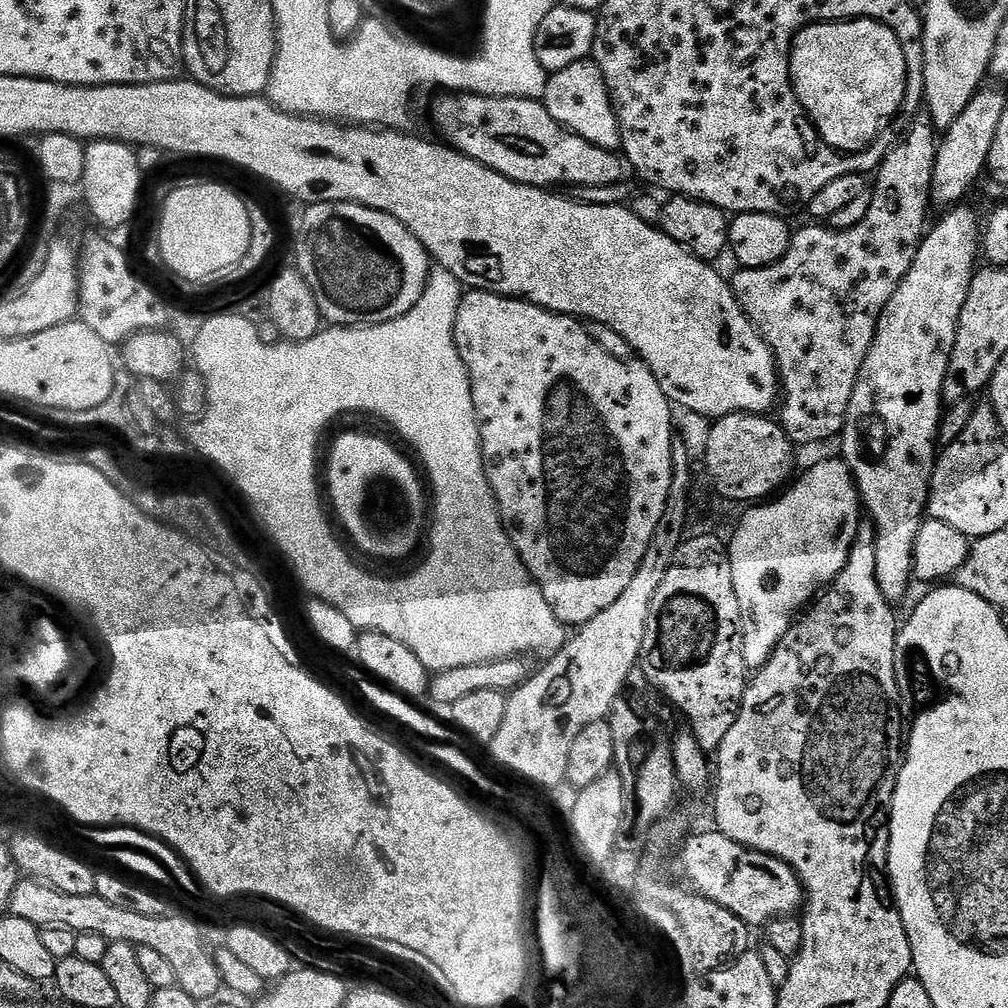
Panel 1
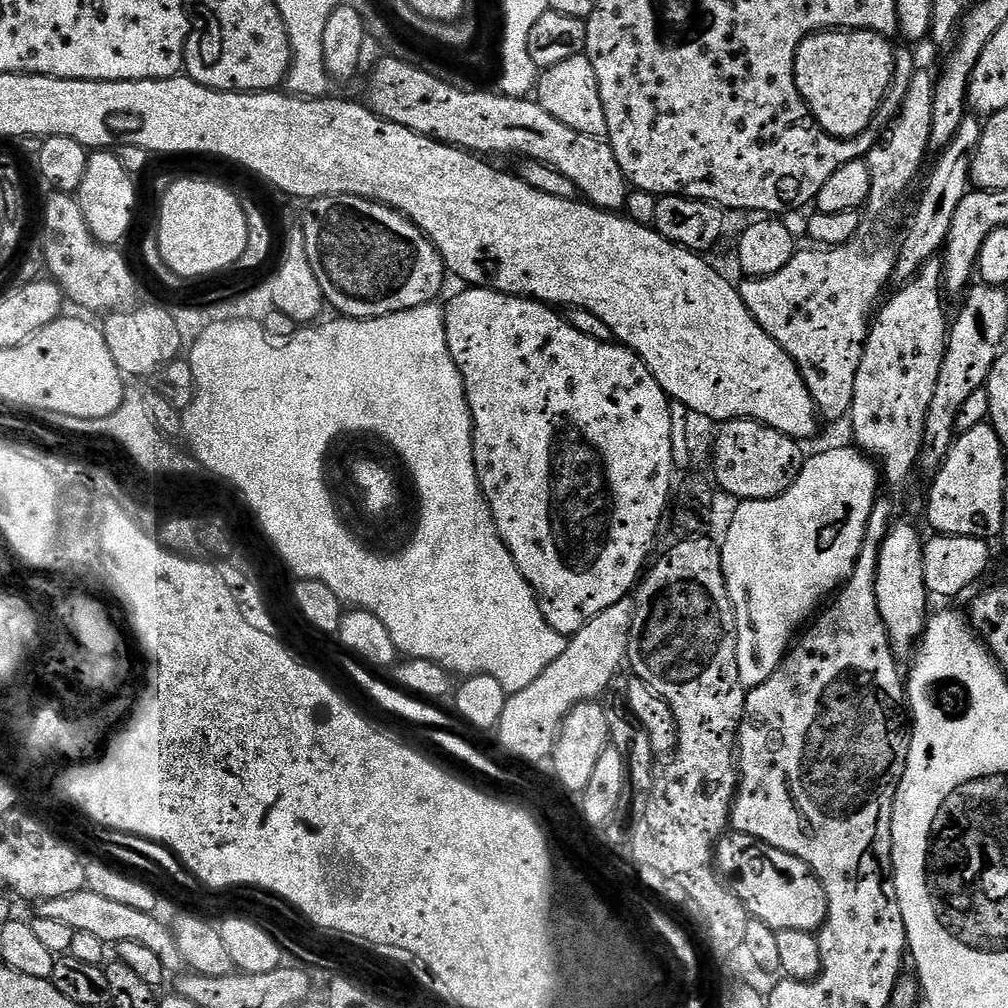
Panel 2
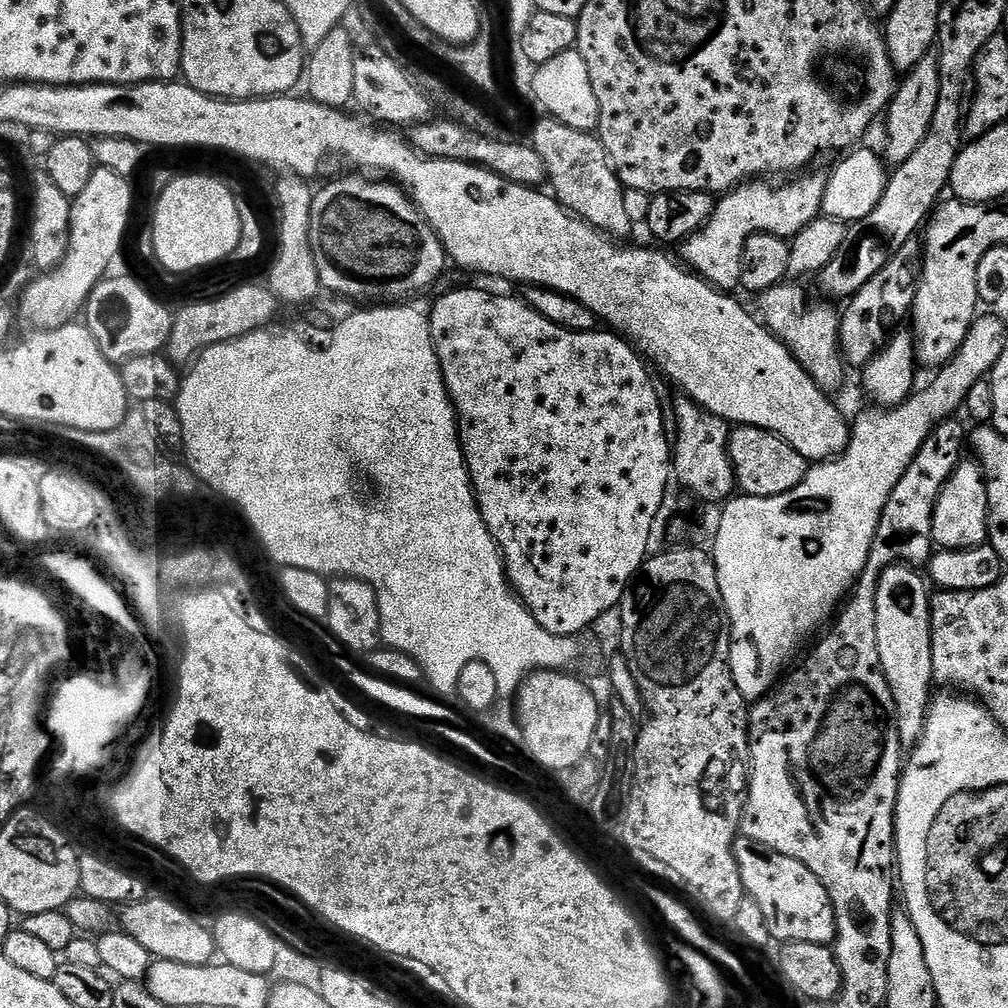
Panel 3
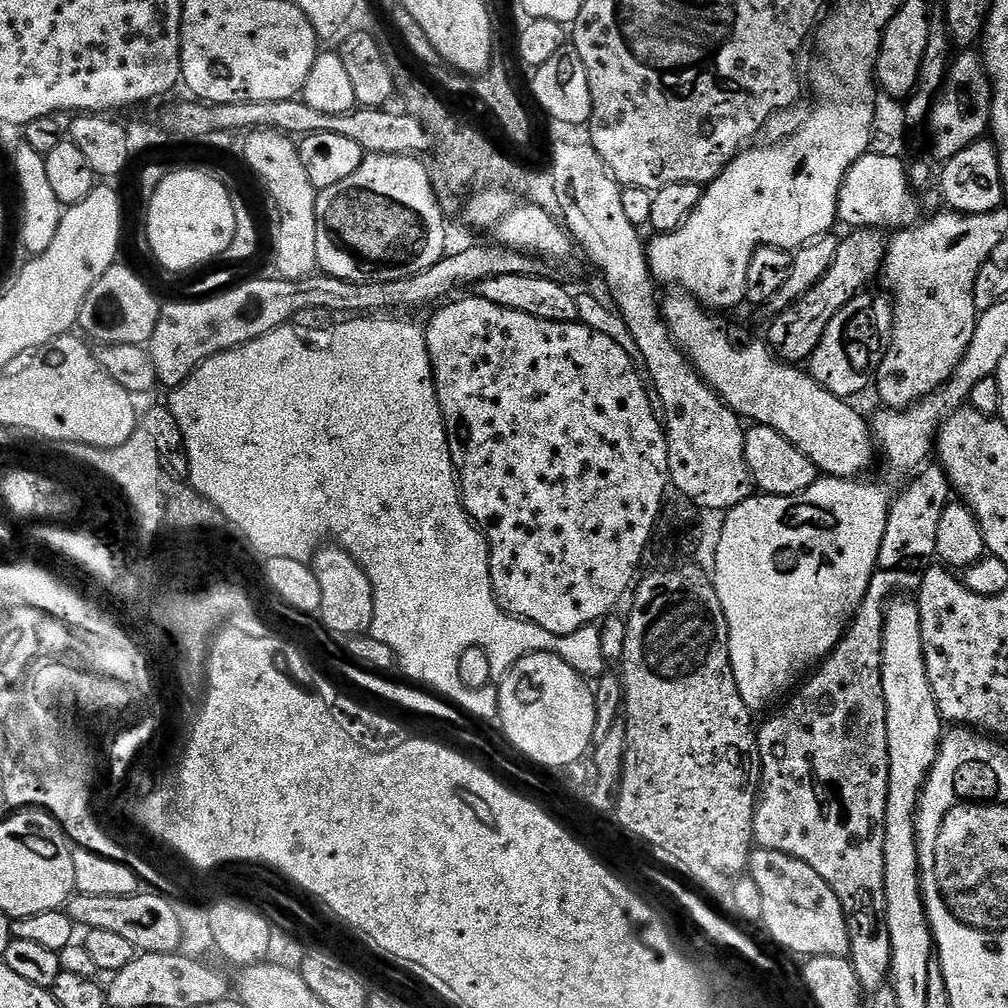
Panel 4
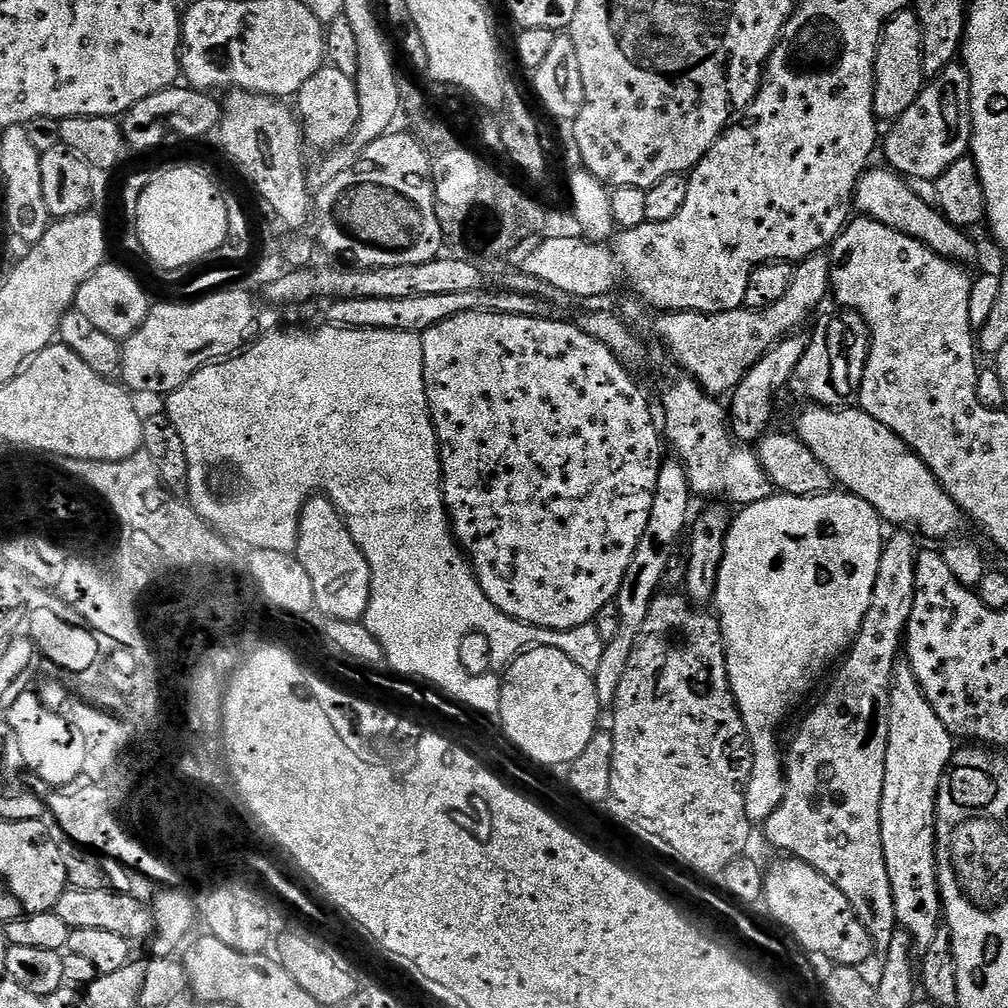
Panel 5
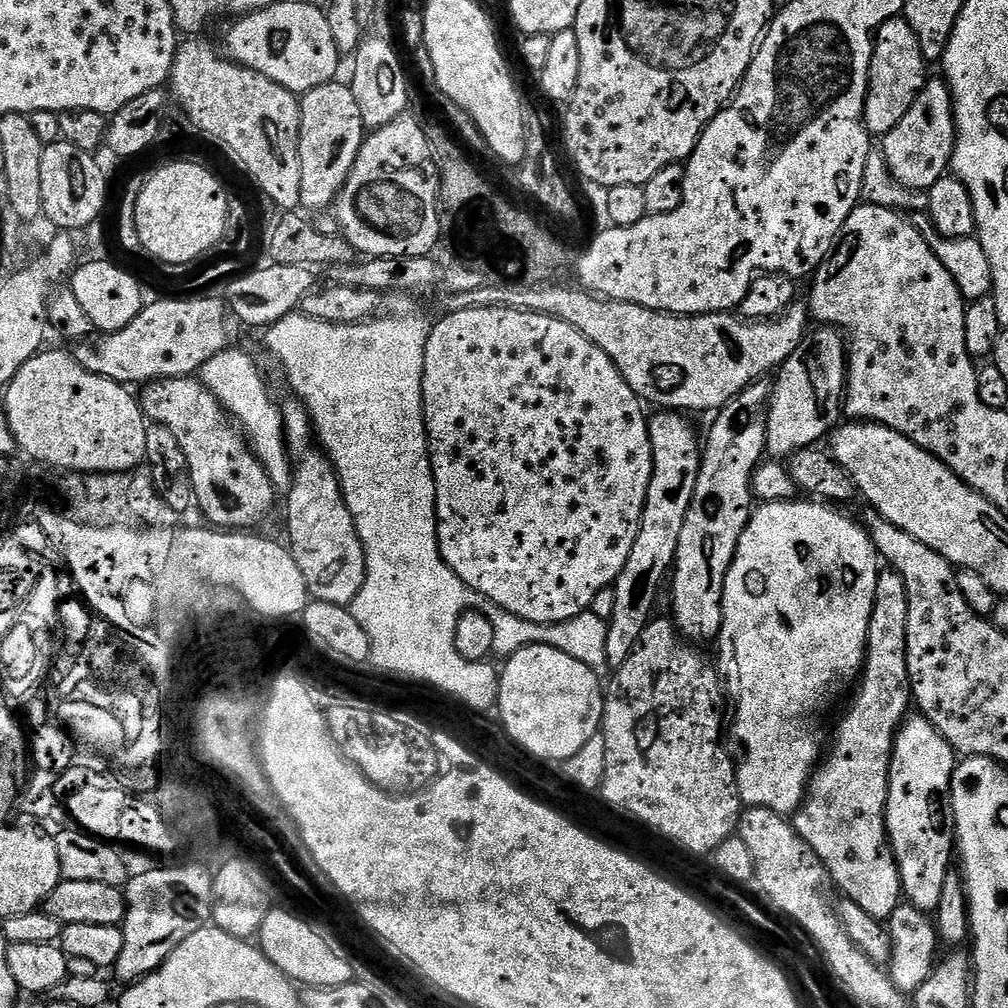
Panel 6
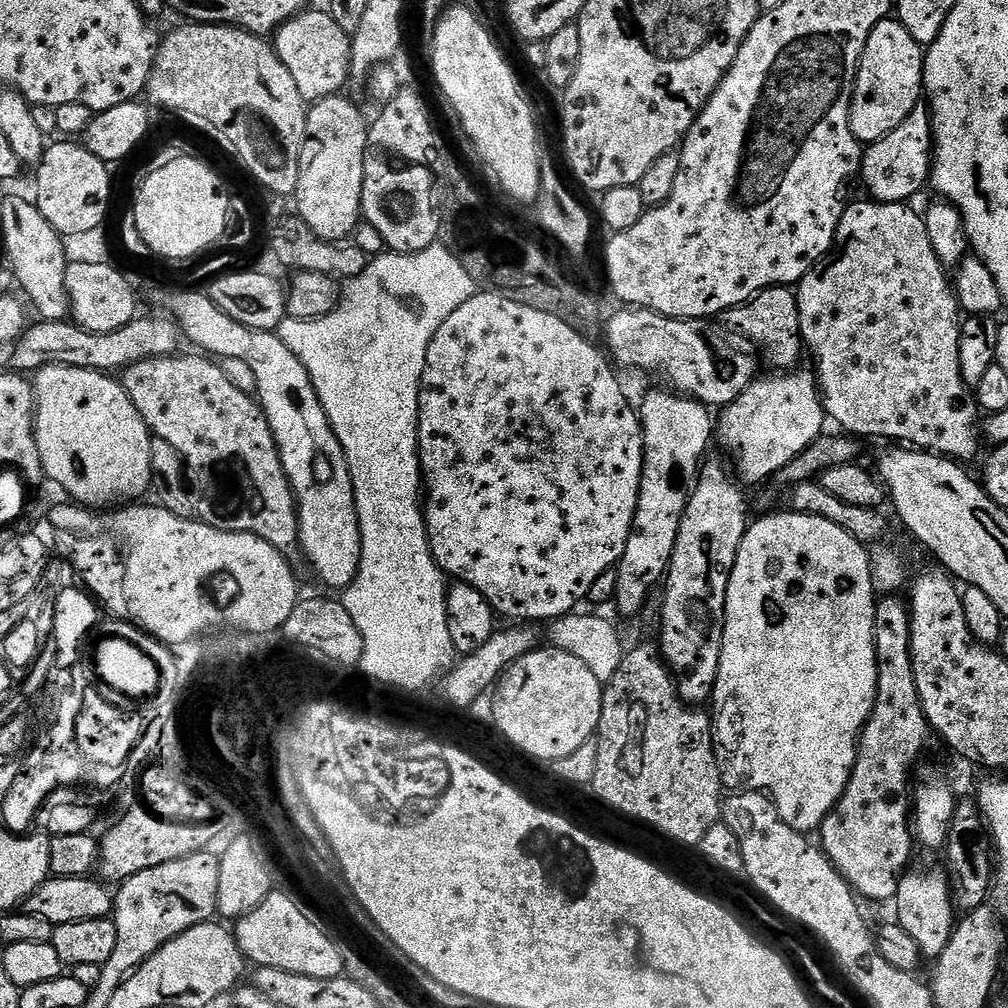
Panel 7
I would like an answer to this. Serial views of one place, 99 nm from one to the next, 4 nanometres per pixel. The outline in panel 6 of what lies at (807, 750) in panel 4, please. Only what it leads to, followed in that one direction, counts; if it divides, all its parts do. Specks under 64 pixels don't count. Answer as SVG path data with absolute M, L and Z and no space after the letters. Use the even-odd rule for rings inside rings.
M885 567L880 573L876 587L874 610L868 631L868 655L864 661L863 673L858 680L860 689L857 690L848 713L841 718L840 725L836 728L836 741L833 744L831 741L826 752L827 759L812 773L812 778L808 781L808 790L804 793L804 802L794 814L796 832L806 842L806 846L810 846L814 854L818 854L825 870L828 871L831 883L836 883L844 891L843 895L847 899L862 906L866 914L878 918L881 922L888 921L902 903L900 875L892 846L888 843L884 811L888 801L892 747L896 741L896 734L900 731L900 725L904 723L914 704L910 670L906 666L906 622L909 610L910 602L906 598L906 582L902 574Z

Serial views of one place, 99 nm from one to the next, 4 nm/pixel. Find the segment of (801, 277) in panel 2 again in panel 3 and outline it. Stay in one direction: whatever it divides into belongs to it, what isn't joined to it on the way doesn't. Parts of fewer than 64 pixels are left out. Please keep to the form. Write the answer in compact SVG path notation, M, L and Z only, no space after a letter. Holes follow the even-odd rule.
M791 282L776 284L770 290L759 293L758 300L759 315L768 331L792 351L792 356L808 371L810 378L814 378L819 388L836 394L844 384L846 369L844 353L840 351L841 313L835 312L828 304L808 304L803 290Z

